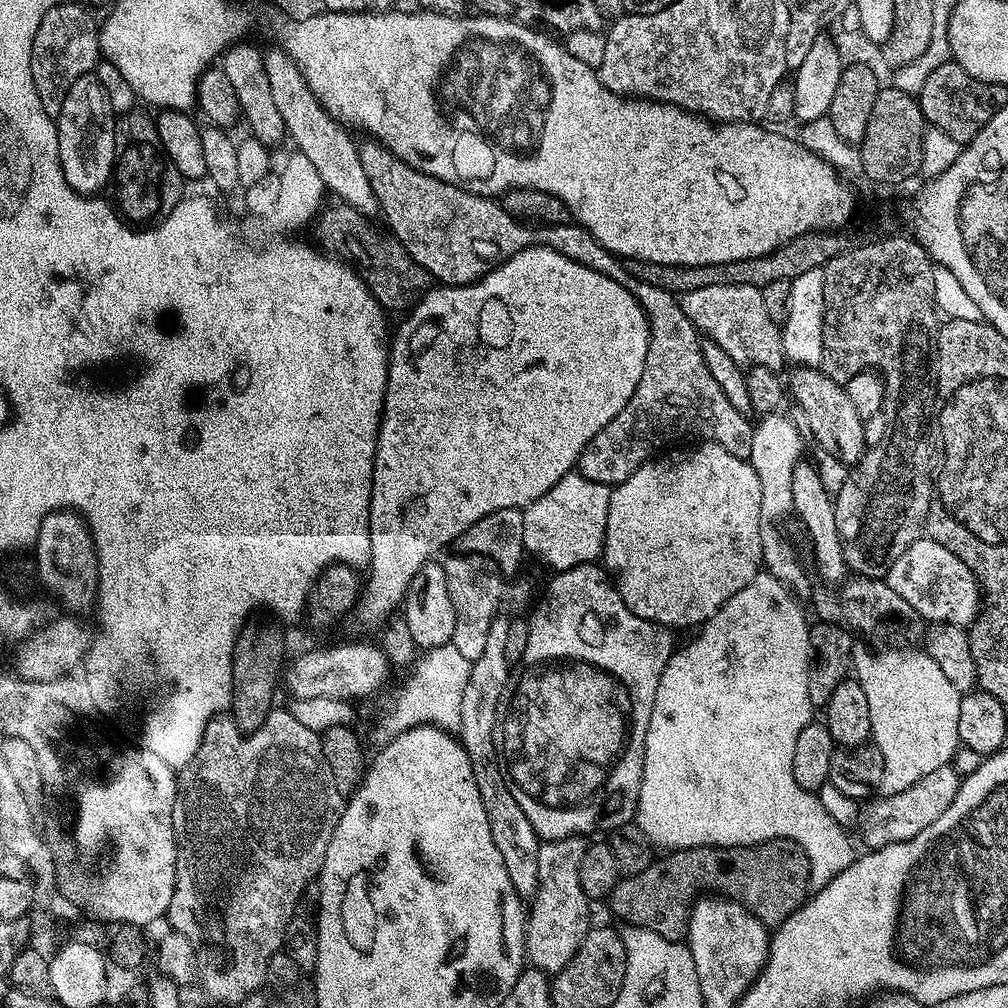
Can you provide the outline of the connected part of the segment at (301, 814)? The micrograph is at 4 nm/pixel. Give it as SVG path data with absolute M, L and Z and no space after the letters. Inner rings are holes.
M273 710L266 722L258 726L258 730L247 734L241 733L240 727L228 714L218 715L208 723L194 758L190 758L186 767L179 769L176 781L176 801L172 815L176 835L176 885L174 898L170 898L166 920L172 923L169 925L175 931L183 934L192 943L192 951L196 954L196 976L210 999L216 1000L221 996L226 1003L239 1005L265 983L273 963L272 955L279 948L281 951L285 947L284 934L288 931L292 915L296 913L300 897L304 895L306 886L319 877L326 858L326 846L330 846L330 838L334 838L334 826L338 826L338 818L344 812L345 803L345 793L341 792L334 782L334 774L330 774L330 766L322 754L320 733L298 722L295 711Z

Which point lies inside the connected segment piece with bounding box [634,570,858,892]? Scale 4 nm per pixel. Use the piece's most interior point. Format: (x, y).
(718, 763)

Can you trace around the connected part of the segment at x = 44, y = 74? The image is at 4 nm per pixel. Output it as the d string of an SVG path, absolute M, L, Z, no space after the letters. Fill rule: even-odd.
M62 2L48 8L42 22L38 22L38 34L34 34L30 54L30 74L42 110L53 118L59 116L62 102L66 102L66 94L70 94L70 86L74 86L78 78L89 75L100 59L98 24L82 5Z

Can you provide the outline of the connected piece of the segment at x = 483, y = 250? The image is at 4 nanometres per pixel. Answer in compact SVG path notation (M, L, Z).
M371 138L365 141L365 144L359 145L360 161L362 170L366 170L370 190L374 190L376 195L379 215L381 217L384 215L389 228L387 231L408 251L410 258L418 262L418 266L422 266L432 275L433 281L444 286L474 284L504 260L535 246L558 250L558 254L566 254L566 258L582 266L590 266L590 270L598 270L598 274L606 274L606 278L614 278L614 282L618 282L618 286L626 286L626 290L630 290L630 294L634 294L634 298L642 306L642 310L648 316L648 349L642 378L638 378L638 386L634 394L630 394L626 406L622 406L622 410L618 410L618 414L614 414L614 418L610 418L610 422L606 422L606 426L602 426L602 430L594 434L586 450L582 450L578 465L580 475L590 478L590 482L602 482L609 486L626 482L626 478L630 478L630 474L634 474L634 470L638 470L640 464L653 459L652 448L660 448L663 444L670 443L675 436L700 436L696 438L722 446L730 450L730 454L748 460L752 445L753 421L738 410L734 410L726 394L722 394L722 386L714 382L714 377L702 358L700 349L702 337L690 322L690 318L682 314L680 301L673 293L658 290L658 286L650 286L650 282L642 282L642 278L630 274L627 267L611 252L607 252L598 242L598 238L594 238L594 234L590 234L590 230L586 230L581 224L575 222L547 226L533 226L527 222L519 224L511 216L513 213L493 197L467 192L430 174L419 172L398 159L383 144Z

